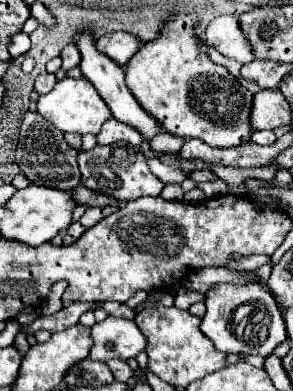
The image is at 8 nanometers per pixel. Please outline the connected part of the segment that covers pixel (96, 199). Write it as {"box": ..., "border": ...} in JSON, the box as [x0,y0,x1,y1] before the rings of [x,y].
{"box":[73,185,117,207],"border":[[[79,185],[73,193],[77,195],[77,203],[89,205],[89,207],[95,207],[95,205],[115,205],[115,203],[117,203],[113,197],[107,197],[107,195],[101,195],[101,193],[89,191],[89,189],[83,187],[83,185]]]}

